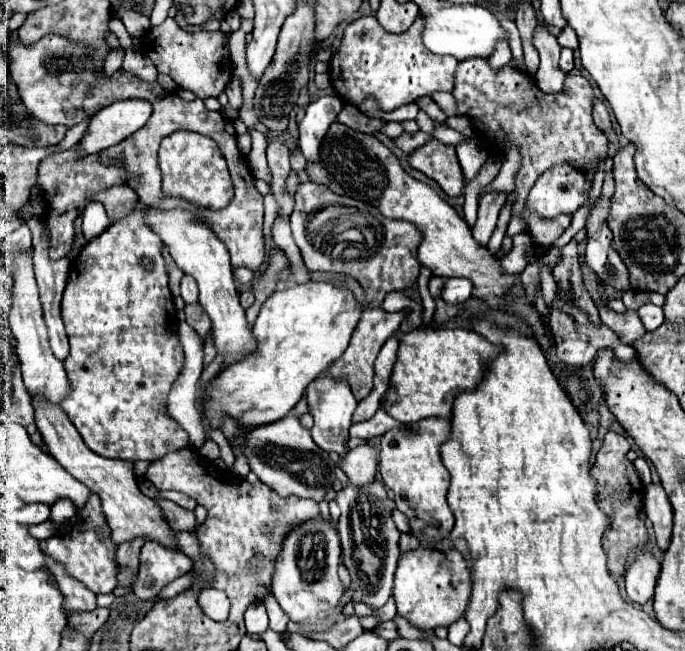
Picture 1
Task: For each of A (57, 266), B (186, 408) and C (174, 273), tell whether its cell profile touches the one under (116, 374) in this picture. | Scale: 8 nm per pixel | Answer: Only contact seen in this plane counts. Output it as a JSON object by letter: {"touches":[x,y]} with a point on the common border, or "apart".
{"A":{"touches":[61,315]},"B":{"touches":[172,386]},"C":{"touches":[166,272]}}

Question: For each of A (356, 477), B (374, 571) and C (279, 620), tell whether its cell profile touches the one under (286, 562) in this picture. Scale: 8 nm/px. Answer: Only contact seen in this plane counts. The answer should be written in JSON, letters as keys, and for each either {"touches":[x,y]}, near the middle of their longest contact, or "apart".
{"A":"apart","B":{"touches":[340,544]},"C":{"touches":[280,606]}}

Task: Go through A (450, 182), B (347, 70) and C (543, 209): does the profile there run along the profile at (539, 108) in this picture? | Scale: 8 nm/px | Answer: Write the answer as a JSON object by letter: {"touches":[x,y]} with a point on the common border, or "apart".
{"A":"apart","B":{"touches":[453,76]},"C":{"touches":[536,180]}}

